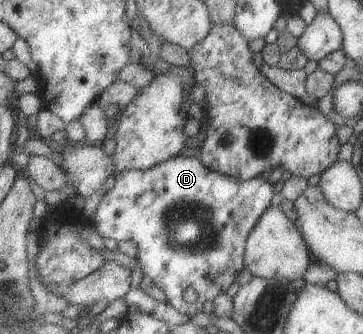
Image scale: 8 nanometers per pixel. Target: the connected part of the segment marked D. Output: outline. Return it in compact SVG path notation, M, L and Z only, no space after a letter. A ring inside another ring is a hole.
M180 155L153 166L150 170L126 170L115 177L116 184L105 193L100 208L89 218L89 223L98 228L101 237L137 242L140 268L165 293L166 302L182 314L191 317L200 314L204 304L208 300L213 303L225 293L242 270L246 236L270 204L272 183L260 175L245 181L236 180L233 176L208 168L201 158ZM188 288L197 292L194 303L184 300L184 292Z

